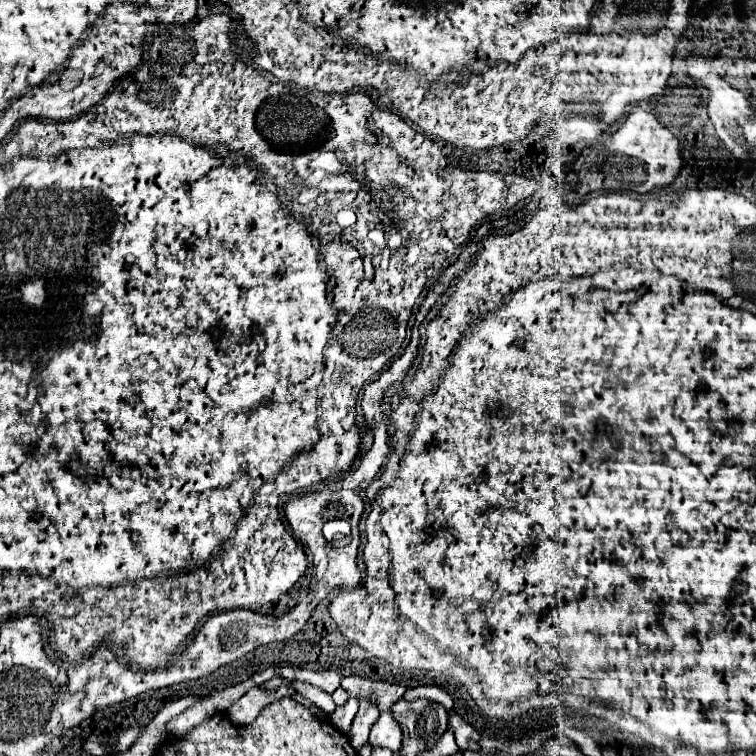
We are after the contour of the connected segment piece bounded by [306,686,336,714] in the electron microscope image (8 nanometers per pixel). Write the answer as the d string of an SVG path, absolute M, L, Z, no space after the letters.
M312 686L312 688L306 690L306 698L310 698L310 702L314 702L314 704L316 704L320 710L324 710L326 714L332 714L332 712L336 710L336 704L334 704L332 696L330 696L328 692L316 688L316 686Z

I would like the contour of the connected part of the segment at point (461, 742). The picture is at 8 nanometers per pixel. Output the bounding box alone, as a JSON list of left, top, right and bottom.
[450,714,480,750]

